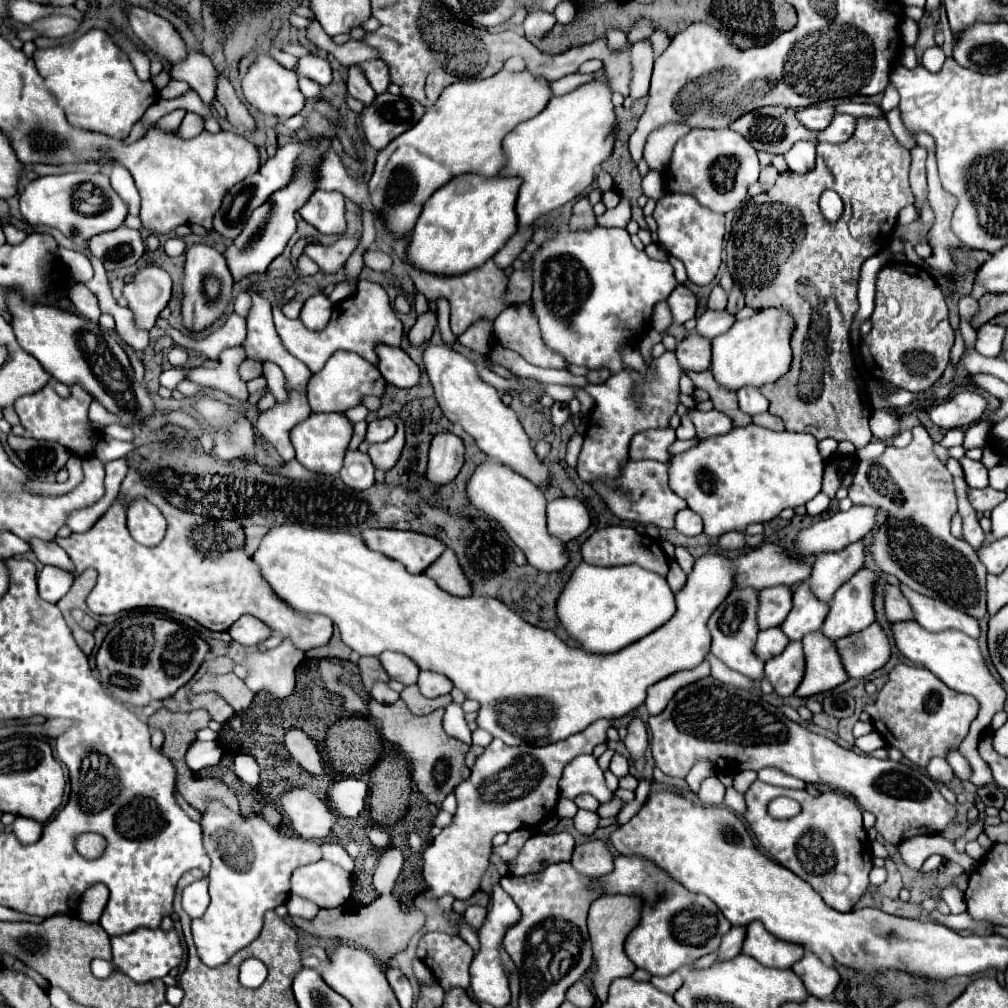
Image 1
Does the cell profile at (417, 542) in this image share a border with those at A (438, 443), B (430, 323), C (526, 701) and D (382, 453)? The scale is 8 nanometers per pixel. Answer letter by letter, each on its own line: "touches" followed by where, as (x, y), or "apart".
A: apart
B: apart
C: touches (388, 556)
D: apart

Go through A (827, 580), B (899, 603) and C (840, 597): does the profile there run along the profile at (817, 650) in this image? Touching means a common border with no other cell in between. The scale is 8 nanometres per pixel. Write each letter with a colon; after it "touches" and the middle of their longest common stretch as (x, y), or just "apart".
A: apart
B: apart
C: touches (827, 635)

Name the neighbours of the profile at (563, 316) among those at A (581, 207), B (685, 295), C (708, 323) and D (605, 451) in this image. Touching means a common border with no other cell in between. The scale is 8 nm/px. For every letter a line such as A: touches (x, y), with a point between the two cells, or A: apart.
A: touches (580, 229)
B: touches (671, 292)
C: apart
D: touches (620, 371)

